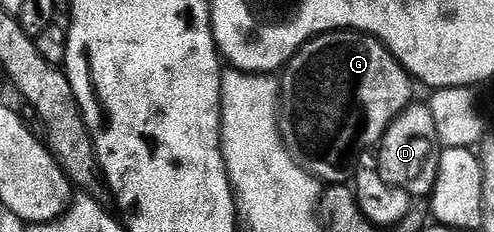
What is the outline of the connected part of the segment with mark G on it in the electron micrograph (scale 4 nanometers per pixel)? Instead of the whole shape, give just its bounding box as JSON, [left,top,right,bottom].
[278,30,414,185]

